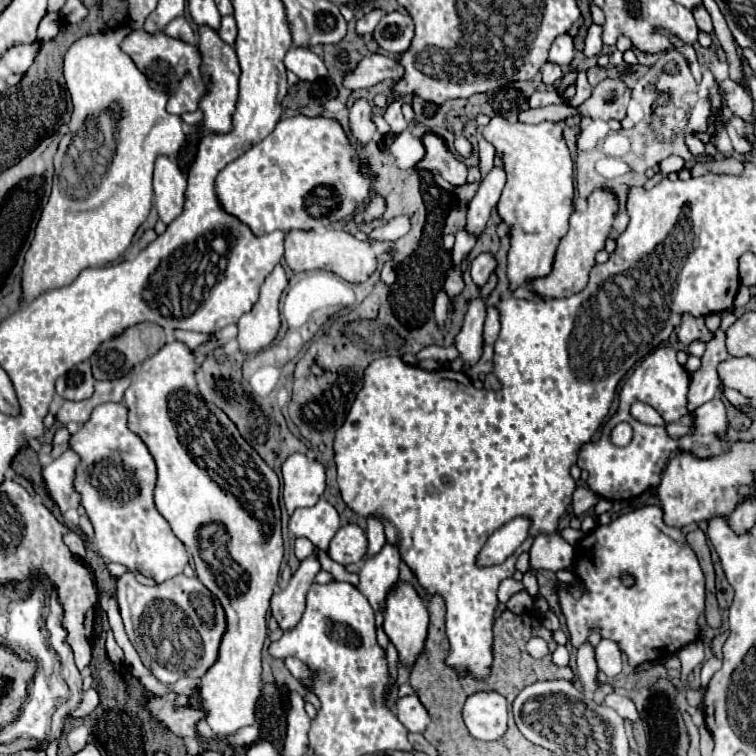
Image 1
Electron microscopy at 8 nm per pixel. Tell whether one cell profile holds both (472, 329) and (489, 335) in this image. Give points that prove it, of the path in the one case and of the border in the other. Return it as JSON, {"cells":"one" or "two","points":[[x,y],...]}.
{"cells":"two","points":[[484,345],[484,322],[487,316],[488,306],[490,304]]}

